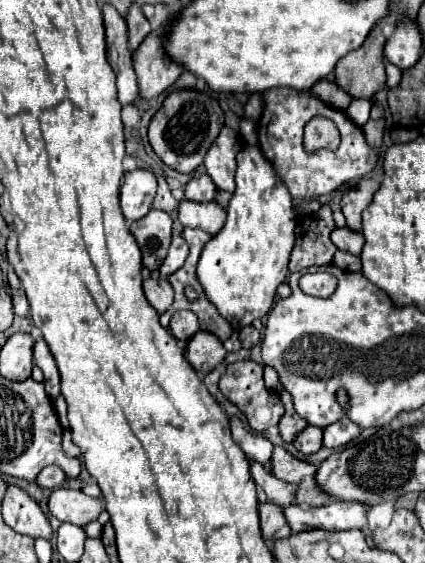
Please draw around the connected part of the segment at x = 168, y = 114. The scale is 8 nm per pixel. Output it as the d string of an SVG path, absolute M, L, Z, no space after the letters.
M171 91L149 125L149 143L155 155L177 173L195 173L223 127L223 111L215 99L199 91Z

